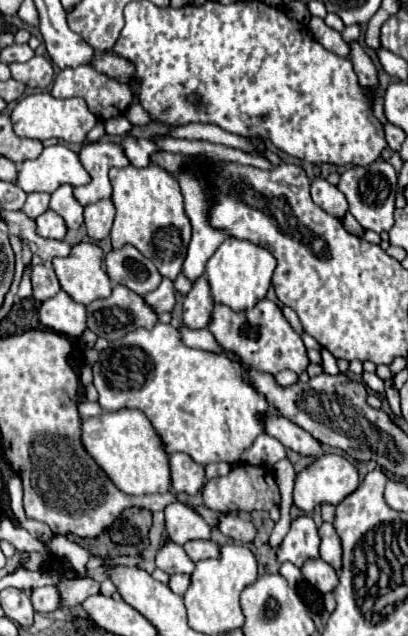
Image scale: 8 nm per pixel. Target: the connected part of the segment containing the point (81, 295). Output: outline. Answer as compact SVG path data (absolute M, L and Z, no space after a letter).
M75 244L73 254L53 260L61 288L81 304L111 294L109 276L103 270L103 252L97 244Z

